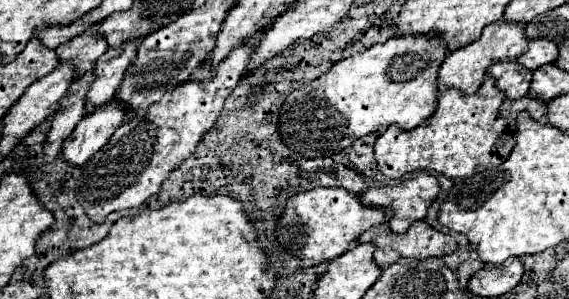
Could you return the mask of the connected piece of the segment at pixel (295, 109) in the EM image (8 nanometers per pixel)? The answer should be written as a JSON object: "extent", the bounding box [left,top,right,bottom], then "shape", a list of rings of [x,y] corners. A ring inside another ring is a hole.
{"extent":[280,36,448,152],"shape":[[[394,36],[384,44],[374,44],[364,52],[348,56],[336,62],[324,76],[308,86],[292,92],[280,110],[280,132],[288,138],[296,138],[296,132],[302,132],[300,138],[310,138],[308,142],[328,142],[330,152],[348,148],[356,138],[362,138],[370,132],[382,132],[390,124],[398,124],[404,130],[412,130],[430,118],[438,102],[438,70],[448,56],[448,48],[438,36]]]}

